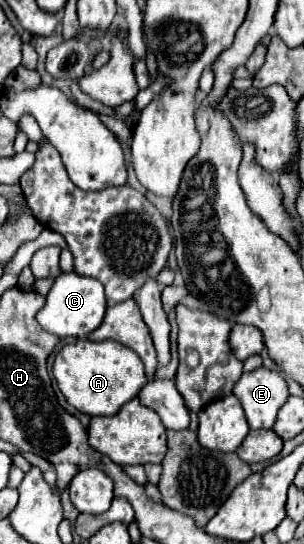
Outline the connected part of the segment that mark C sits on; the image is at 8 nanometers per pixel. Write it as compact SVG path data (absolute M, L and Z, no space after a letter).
M61 273L47 293L43 309L37 313L39 325L57 337L87 337L95 331L105 315L105 293L97 279L81 277L77 273Z

